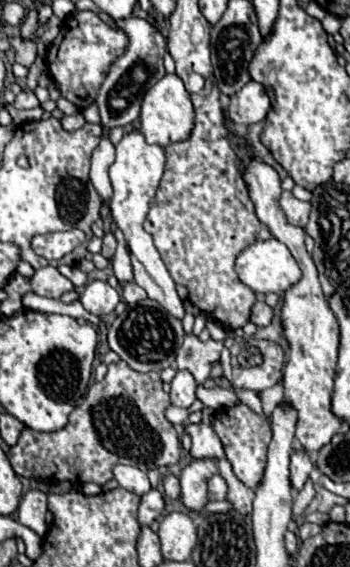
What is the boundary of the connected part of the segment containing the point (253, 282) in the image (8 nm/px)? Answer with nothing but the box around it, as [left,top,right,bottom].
[234,239,300,295]

